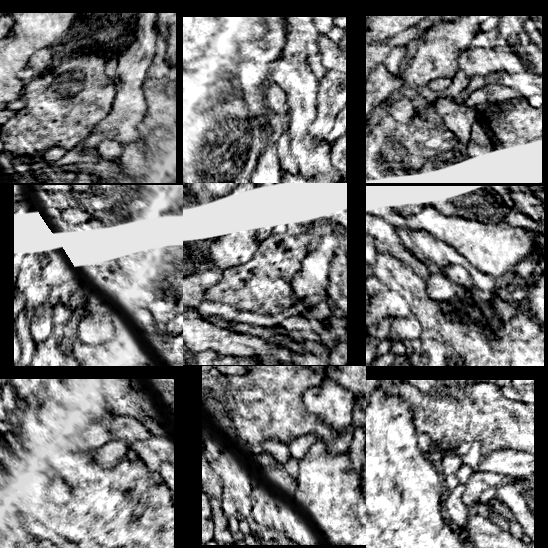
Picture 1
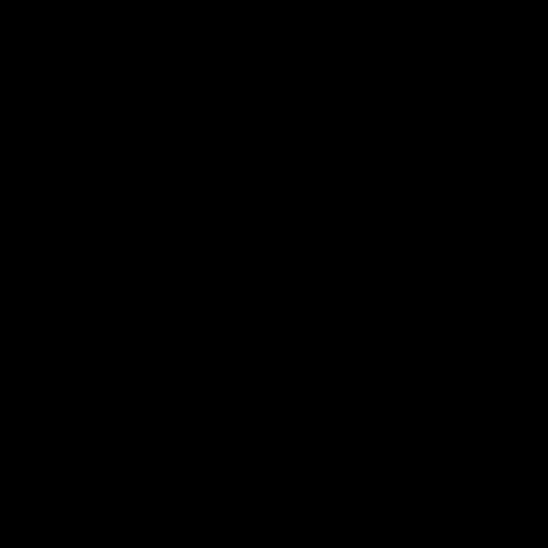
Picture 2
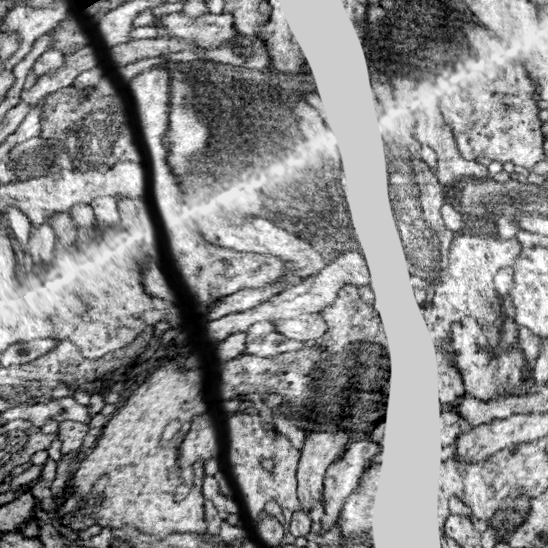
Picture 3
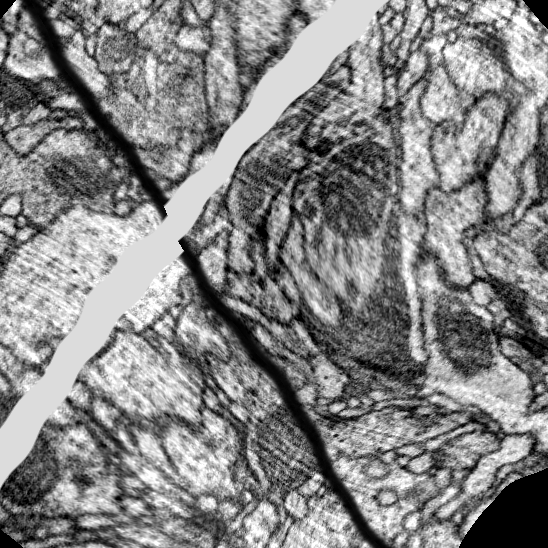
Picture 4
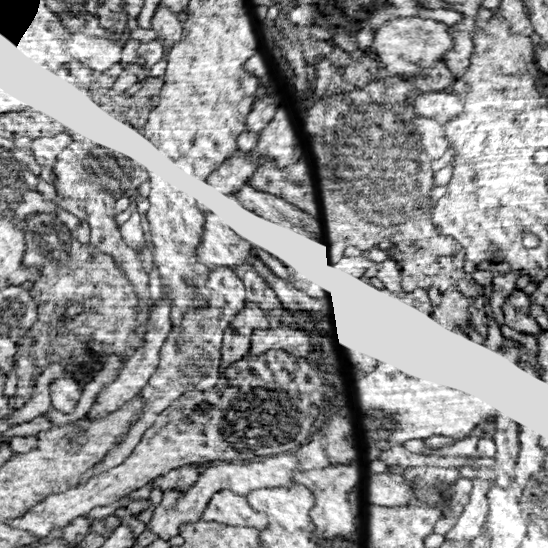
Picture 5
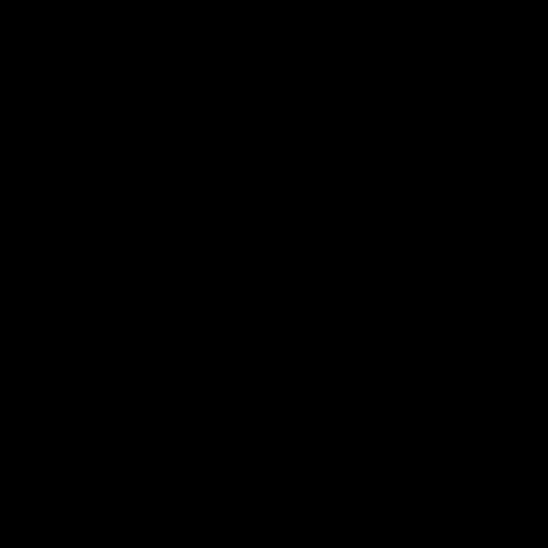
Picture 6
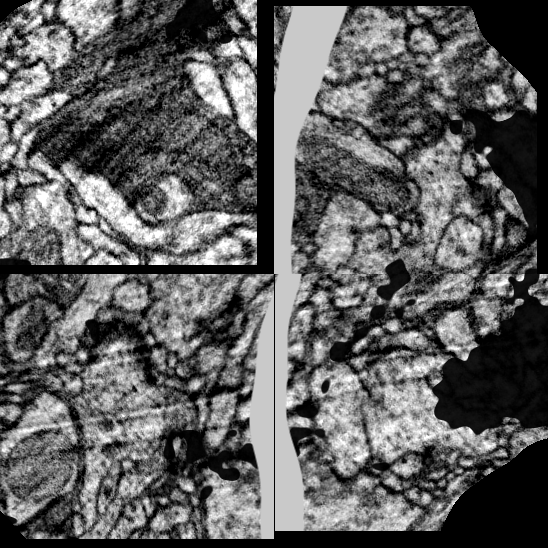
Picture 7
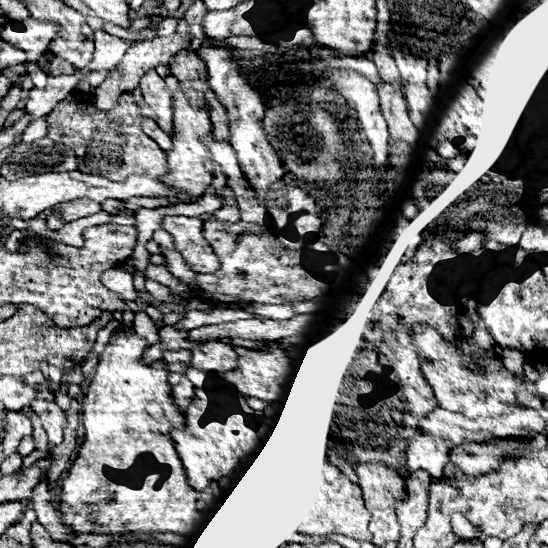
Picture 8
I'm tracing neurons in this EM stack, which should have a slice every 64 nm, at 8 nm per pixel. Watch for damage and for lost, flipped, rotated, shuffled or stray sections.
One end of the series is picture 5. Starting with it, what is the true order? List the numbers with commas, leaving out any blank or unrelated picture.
5, 4, 1, 8, 3, 7

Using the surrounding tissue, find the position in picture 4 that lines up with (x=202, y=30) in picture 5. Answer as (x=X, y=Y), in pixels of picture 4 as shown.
(x=23, y=288)

